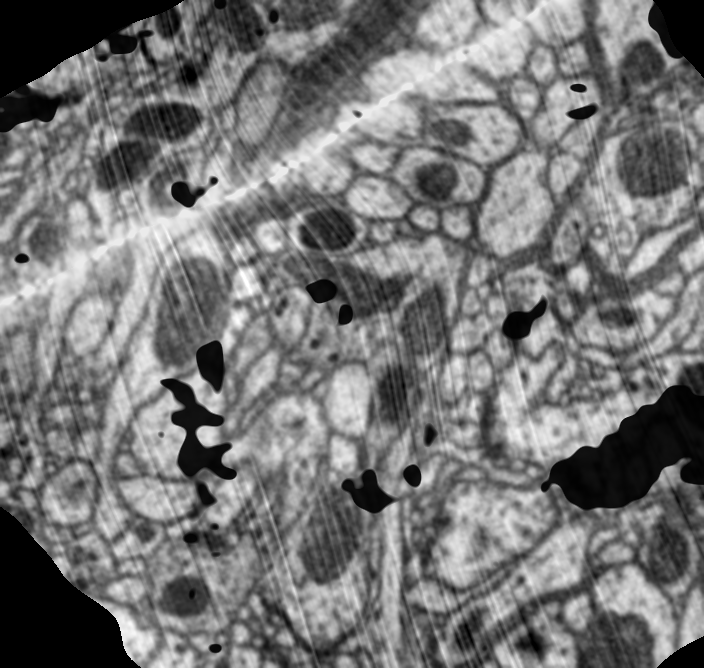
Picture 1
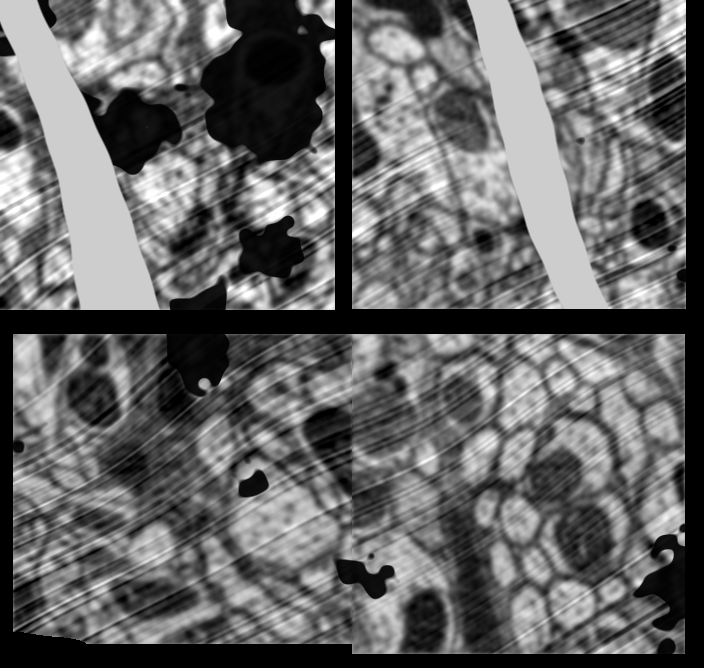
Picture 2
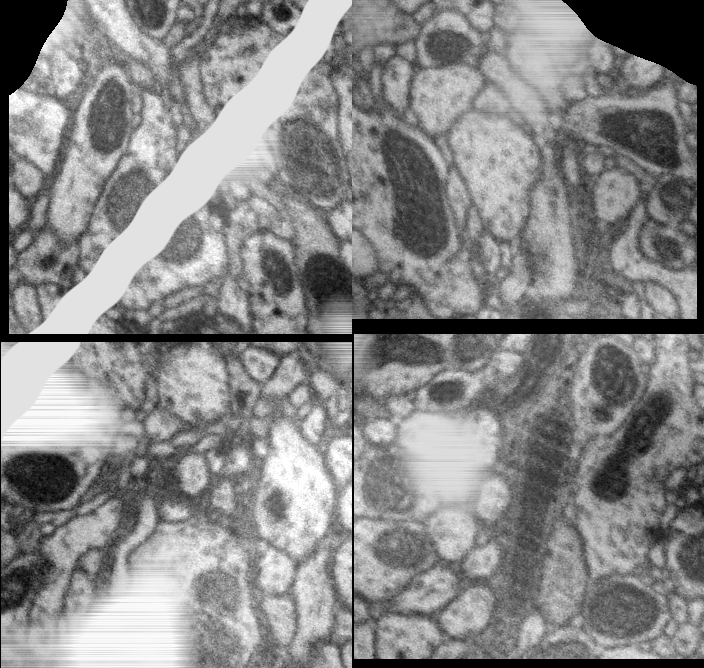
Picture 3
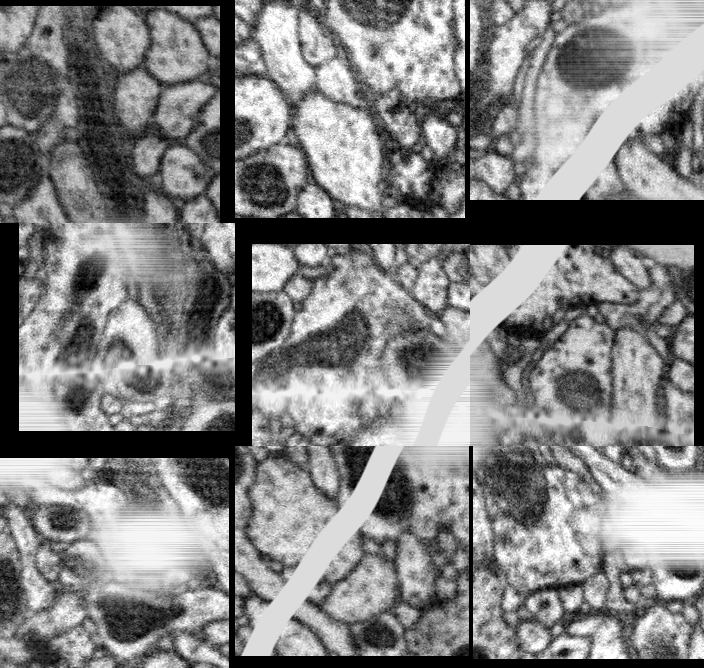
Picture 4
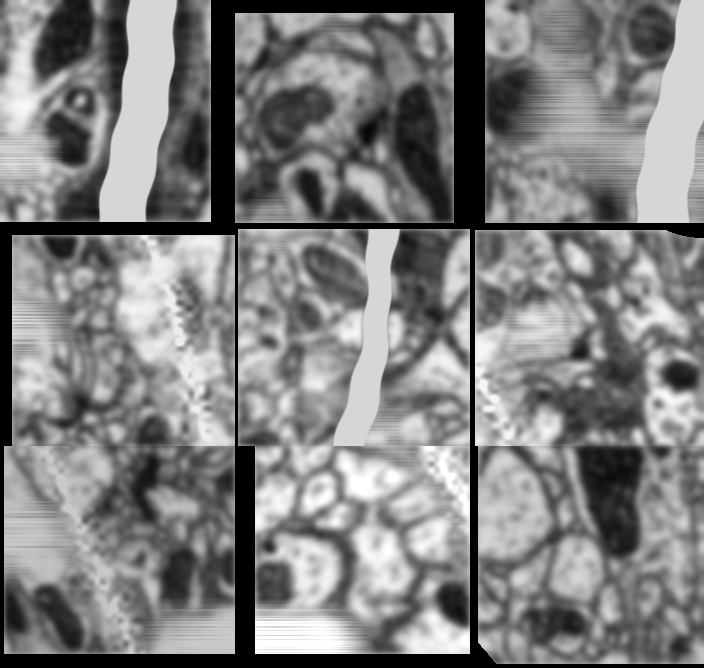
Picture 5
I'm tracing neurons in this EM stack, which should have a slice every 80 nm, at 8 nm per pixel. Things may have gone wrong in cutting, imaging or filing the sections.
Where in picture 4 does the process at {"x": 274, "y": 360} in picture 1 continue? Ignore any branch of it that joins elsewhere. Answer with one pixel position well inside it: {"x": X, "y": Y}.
{"x": 323, "y": 467}

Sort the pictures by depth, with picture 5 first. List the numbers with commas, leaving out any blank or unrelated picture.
5, 2, 3, 4, 1

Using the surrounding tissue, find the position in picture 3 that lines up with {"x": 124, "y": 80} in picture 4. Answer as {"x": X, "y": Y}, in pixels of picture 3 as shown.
{"x": 466, "y": 638}

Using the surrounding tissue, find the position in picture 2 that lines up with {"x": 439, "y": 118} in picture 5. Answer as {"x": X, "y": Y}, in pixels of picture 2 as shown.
{"x": 5, "y": 304}

